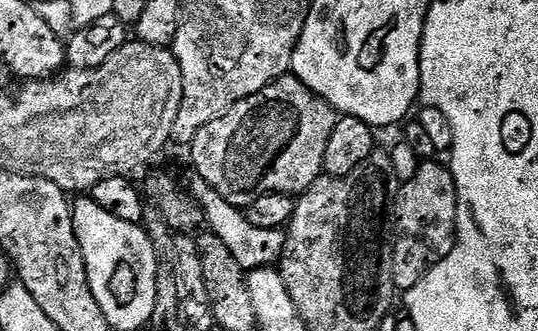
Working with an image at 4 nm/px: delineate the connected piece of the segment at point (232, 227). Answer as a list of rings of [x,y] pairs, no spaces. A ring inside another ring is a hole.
[[[194,177],[192,181],[188,193],[192,201],[201,207],[201,213],[205,215],[206,227],[217,234],[219,240],[223,240],[223,245],[226,246],[227,252],[231,252],[231,256],[235,256],[239,268],[243,268],[246,272],[268,270],[280,263],[287,237],[284,229],[258,228],[256,224],[251,224],[251,220],[247,220],[242,207],[232,206],[230,202],[223,200],[223,196],[219,196],[219,192],[215,192],[215,188],[208,186],[202,178]]]

